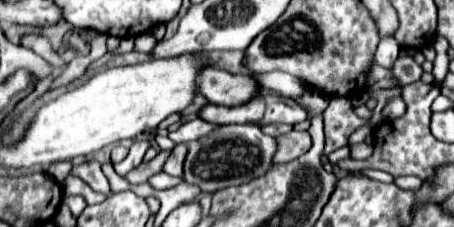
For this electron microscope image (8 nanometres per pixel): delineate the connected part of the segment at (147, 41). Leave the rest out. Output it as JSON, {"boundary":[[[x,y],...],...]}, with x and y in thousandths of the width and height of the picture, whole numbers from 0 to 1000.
{"boundary":[[[313,145],[308,163],[295,172],[295,225],[308,225],[308,233],[326,233],[339,198],[344,198],[344,181],[330,145]]]}

